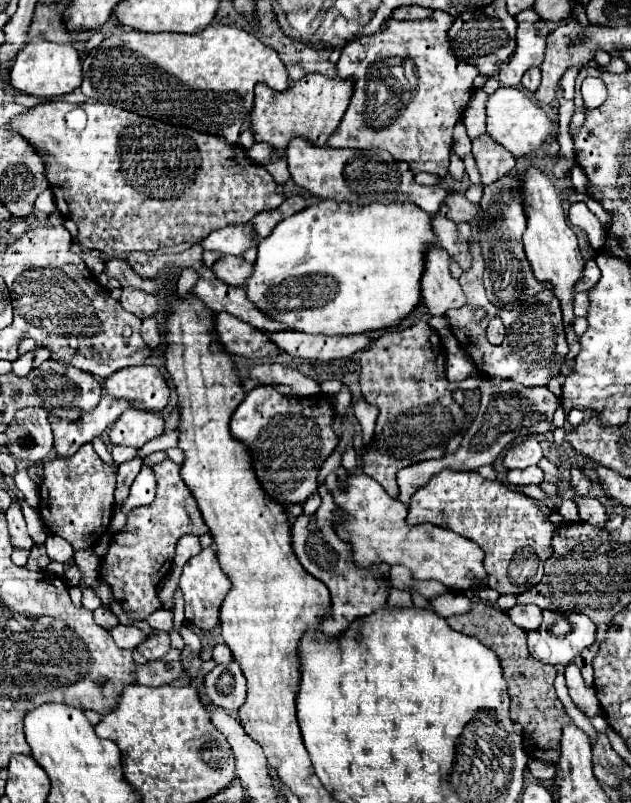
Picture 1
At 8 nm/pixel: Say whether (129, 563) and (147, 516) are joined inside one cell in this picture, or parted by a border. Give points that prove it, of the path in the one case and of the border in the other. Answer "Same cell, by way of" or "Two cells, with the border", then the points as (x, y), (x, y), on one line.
Same cell, by way of (136, 564), (143, 519)

